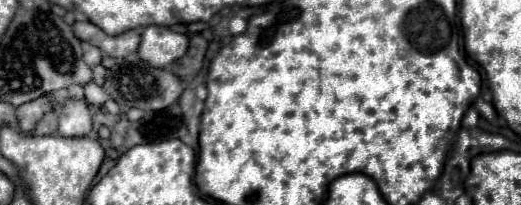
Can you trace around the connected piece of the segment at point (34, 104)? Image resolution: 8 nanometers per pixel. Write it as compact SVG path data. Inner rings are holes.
M42 96L42 98L38 98L38 100L32 100L32 102L28 102L28 104L18 106L20 128L22 128L24 132L30 132L30 130L36 126L36 122L42 118L42 114L48 112L50 108L52 108L52 98L48 98L48 96Z

